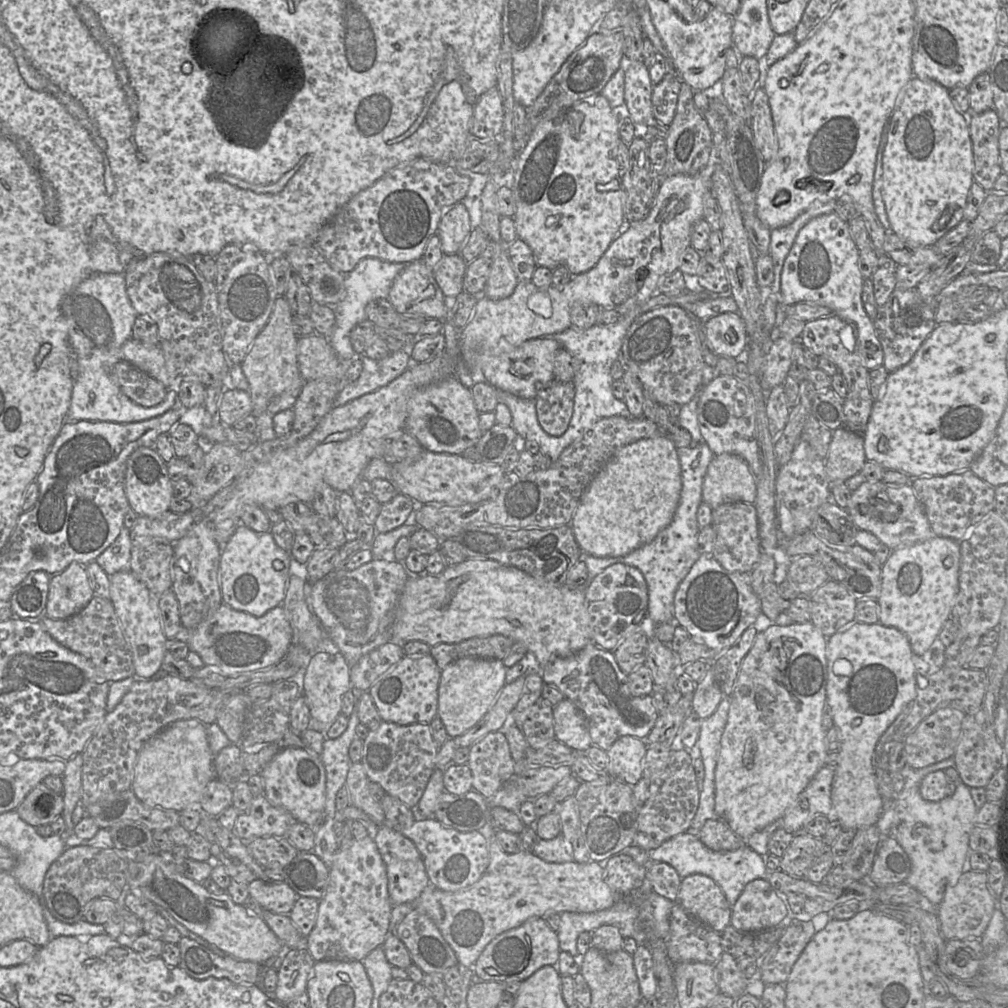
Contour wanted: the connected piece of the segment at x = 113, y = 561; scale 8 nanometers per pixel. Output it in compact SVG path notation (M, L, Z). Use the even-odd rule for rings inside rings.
M122 527L116 540L95 559L95 562L108 576L129 570L131 549L130 530Z

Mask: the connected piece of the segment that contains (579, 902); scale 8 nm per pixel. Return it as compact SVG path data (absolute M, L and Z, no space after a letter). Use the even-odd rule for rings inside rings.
M496 836L491 837L491 841L489 843L489 864L486 868L483 875L478 879L478 881L473 884L470 887L454 891L454 892L447 892L440 890L432 885L427 886L420 897L414 901L413 903L404 903L400 905L393 906L391 911L391 917L390 917L390 924L389 924L389 934L396 934L396 928L400 924L400 922L403 920L403 918L411 912L413 909L422 909L424 912L430 917L430 919L435 923L439 931L441 932L443 938L446 940L446 942L450 945L452 950L455 952L458 964L457 966L465 966L465 967L472 967L486 945L494 939L499 934L516 928L519 925L523 924L525 921L536 918L536 917L542 917L545 913L563 913L563 912L576 912L576 913L592 913L604 909L608 909L614 905L614 903L621 897L629 897L629 896L622 896L622 895L616 895L609 886L605 883L603 880L603 874L604 874L604 868L603 864L600 864L595 861L588 861L586 863L577 863L575 861L570 862L564 862L564 863L553 863L553 862L546 862L543 859L539 858L533 852L528 852L521 850L517 853L506 853L501 849L499 846Z

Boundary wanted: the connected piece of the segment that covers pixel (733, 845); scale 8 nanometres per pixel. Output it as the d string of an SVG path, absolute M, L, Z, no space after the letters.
M708 819L698 833L699 840L712 851L733 851L745 844L721 819Z

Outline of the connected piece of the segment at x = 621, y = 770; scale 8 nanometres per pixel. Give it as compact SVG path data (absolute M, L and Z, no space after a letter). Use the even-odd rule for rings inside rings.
M634 736L618 738L607 751L607 773L613 780L634 786L643 777L646 743Z

